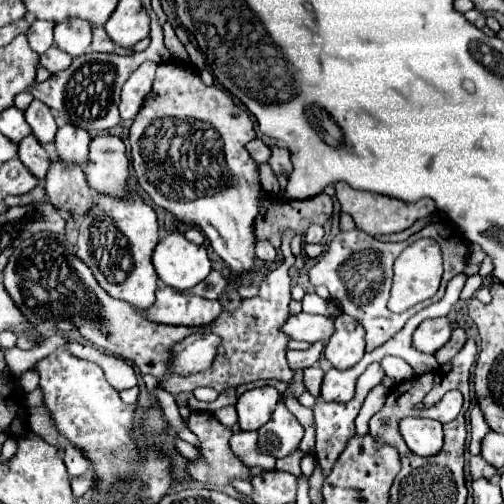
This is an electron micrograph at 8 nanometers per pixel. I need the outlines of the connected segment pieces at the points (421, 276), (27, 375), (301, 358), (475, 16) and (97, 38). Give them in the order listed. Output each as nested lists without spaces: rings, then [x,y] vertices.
[[[420,238],[414,244],[410,244],[394,264],[394,284],[392,284],[388,308],[392,312],[404,312],[414,304],[432,298],[440,288],[443,271],[442,250],[432,238]]]
[[[29,370],[18,377],[17,383],[26,393],[29,393],[35,390],[39,385],[38,373],[33,370]]]
[[[314,342],[310,348],[306,350],[289,350],[286,353],[286,359],[290,368],[295,371],[297,369],[305,369],[314,366],[322,354],[324,344],[322,342]]]
[[[470,10],[470,12],[464,12],[464,18],[468,20],[468,22],[472,22],[476,28],[480,28],[482,32],[486,32],[488,36],[494,36],[494,32],[486,26],[486,18],[478,12],[478,10]]]
[[[94,28],[94,40],[90,44],[90,50],[94,50],[94,52],[114,52],[114,42],[108,38],[104,28]]]

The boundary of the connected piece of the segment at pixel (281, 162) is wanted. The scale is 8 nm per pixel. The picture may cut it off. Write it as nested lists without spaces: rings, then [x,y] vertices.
[[[270,146],[272,148],[272,156],[268,160],[270,168],[278,174],[278,172],[290,172],[292,164],[290,164],[290,152],[284,146]]]

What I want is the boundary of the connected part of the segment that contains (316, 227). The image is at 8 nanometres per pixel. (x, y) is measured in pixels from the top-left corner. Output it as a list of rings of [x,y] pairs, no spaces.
[[[312,224],[308,228],[308,232],[304,234],[304,242],[308,242],[308,244],[320,244],[322,238],[324,238],[324,228],[320,224]]]

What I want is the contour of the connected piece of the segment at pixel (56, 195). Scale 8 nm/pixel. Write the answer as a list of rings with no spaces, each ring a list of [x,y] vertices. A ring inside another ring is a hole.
[[[52,154],[46,174],[46,194],[56,208],[66,208],[74,214],[84,214],[92,204],[92,194],[80,166],[64,166]]]

